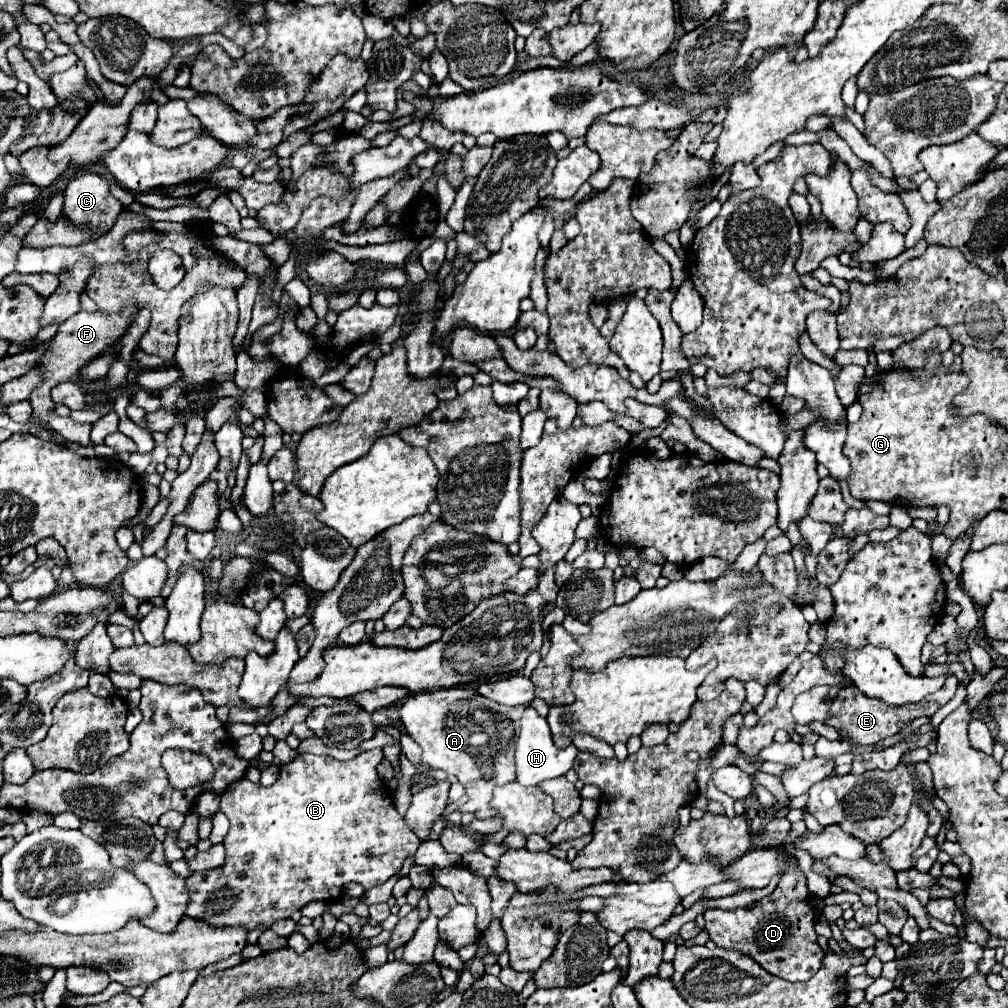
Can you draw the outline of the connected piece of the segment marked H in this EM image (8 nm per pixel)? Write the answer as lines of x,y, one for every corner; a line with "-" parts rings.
526,707
524,715
520,719
520,735
518,735
516,751
514,751
514,757
516,757
516,781
520,785
532,787
532,785
538,785
538,783
542,783
546,779
566,775
566,771
572,767
572,763
576,759
576,753
578,753
578,749
574,745
558,749
552,743
552,735
550,735
546,719
540,717
534,707

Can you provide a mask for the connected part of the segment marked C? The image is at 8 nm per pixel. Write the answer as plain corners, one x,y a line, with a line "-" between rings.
86,171
74,177
64,191
62,213
74,223
96,227
94,237
110,231
120,211
122,203
112,197
110,181
96,171

